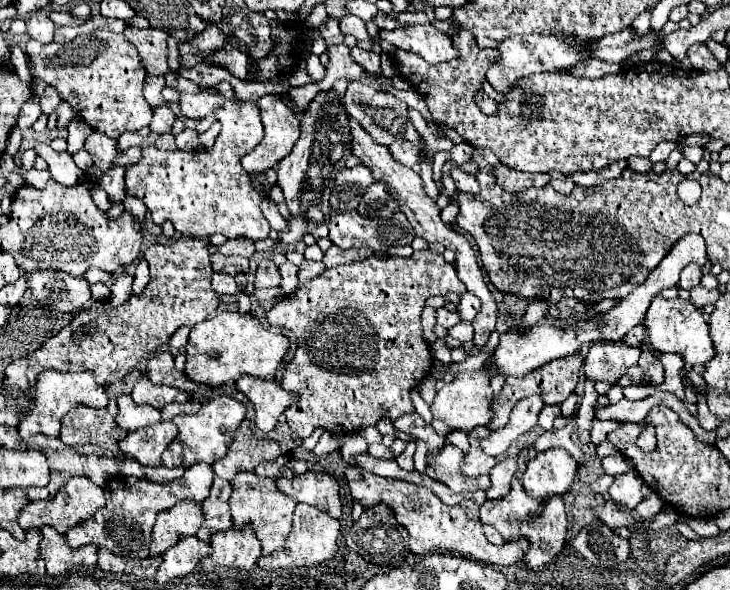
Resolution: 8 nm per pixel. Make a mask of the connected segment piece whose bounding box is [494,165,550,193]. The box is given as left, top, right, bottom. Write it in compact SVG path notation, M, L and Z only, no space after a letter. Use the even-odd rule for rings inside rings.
M498 165L494 167L494 175L496 181L502 189L510 191L510 193L518 193L518 191L526 191L528 187L544 187L548 185L550 177L546 173L538 173L538 175L528 175L528 173L518 173L510 167Z

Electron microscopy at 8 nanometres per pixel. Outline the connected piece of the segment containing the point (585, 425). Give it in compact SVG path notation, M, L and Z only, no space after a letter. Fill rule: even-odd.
M594 381L584 383L584 397L580 403L579 411L576 415L578 437L581 442L587 444L590 441L591 421L595 418L594 401L598 393L594 389Z

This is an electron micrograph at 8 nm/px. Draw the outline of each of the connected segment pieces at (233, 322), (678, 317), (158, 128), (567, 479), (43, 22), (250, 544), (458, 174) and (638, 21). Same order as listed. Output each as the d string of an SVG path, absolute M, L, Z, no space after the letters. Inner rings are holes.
M220 311L208 321L192 327L186 345L184 373L194 381L210 387L236 381L244 375L266 379L280 367L282 357L288 351L288 337L272 333L262 327L254 315L240 315L238 311Z
M654 297L646 319L646 333L648 339L652 343L652 347L660 353L678 353L682 355L684 363L688 365L704 365L706 361L710 361L714 357L714 345L708 333L708 323L702 317L702 311L692 305L690 301L684 299L664 299L664 297Z
M160 105L158 109L154 109L154 117L152 117L152 123L150 123L150 133L154 133L154 135L168 133L174 121L176 121L176 115L172 113L172 109L166 107L166 105Z
M548 449L526 463L522 485L534 499L564 495L578 473L578 463L564 449Z
M34 13L28 21L28 35L40 43L52 43L54 37L54 23L48 19L46 13Z
M250 527L228 529L212 537L212 555L202 559L200 565L208 573L220 573L228 569L248 571L260 557L260 541Z
M454 167L450 175L452 175L452 179L454 179L454 183L456 183L458 191L478 195L478 181L476 181L476 177L474 177L474 175L468 175L468 173L460 171L458 167Z
M644 11L642 15L638 15L638 17L632 21L630 29L636 29L638 35L646 35L648 29L650 29L650 13L652 13L652 11Z

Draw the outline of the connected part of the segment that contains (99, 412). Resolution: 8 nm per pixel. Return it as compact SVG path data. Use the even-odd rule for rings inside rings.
M114 399L106 405L106 409L90 409L78 405L62 419L62 443L68 447L92 443L110 453L118 453L118 441L126 435L126 431L116 425L116 413L118 407Z

